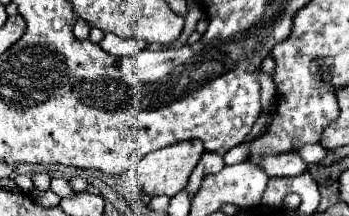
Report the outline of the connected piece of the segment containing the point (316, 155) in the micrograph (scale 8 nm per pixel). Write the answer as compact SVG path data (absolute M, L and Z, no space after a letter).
M317 143L317 145L305 145L305 147L301 147L297 153L301 155L301 159L303 159L305 163L319 163L319 161L327 155L327 151L325 151L319 143Z

